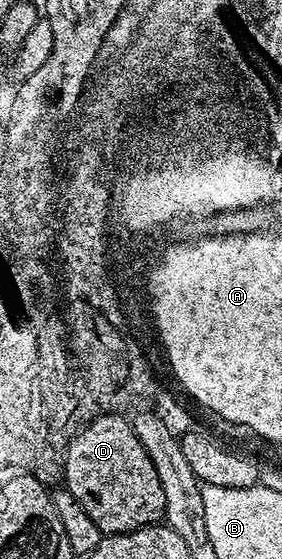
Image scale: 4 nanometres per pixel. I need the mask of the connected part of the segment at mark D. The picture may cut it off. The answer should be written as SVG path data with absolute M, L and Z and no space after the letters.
M106 413L99 415L92 422L84 424L81 430L82 434L76 438L76 436L70 437L67 445L63 450L63 482L64 489L71 492L71 496L75 496L75 500L79 500L79 504L83 508L83 512L87 512L87 516L91 516L91 520L95 520L95 524L100 528L102 535L108 536L110 534L126 534L132 530L138 530L144 526L152 526L162 521L165 513L165 501L163 500L163 484L159 484L159 475L155 472L155 464L147 452L143 448L143 444L139 442L136 434L133 432L132 425L123 418L120 413Z

